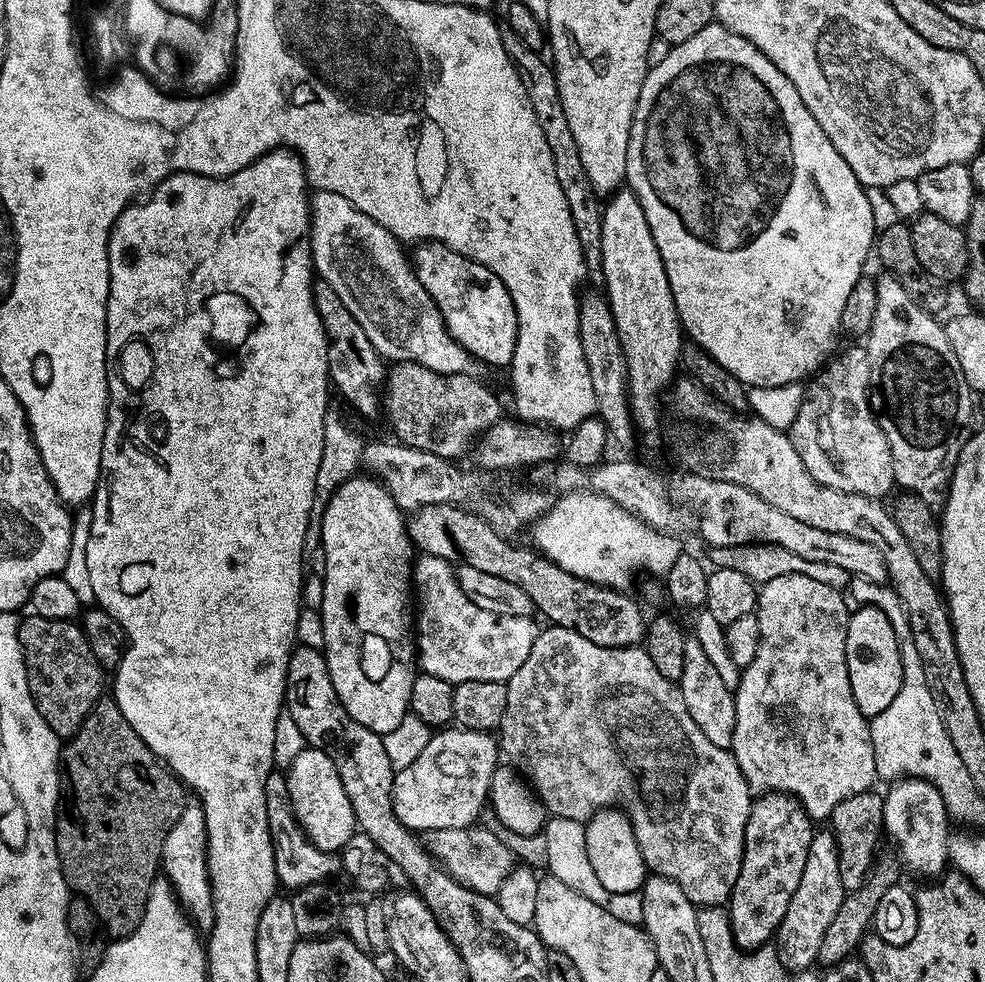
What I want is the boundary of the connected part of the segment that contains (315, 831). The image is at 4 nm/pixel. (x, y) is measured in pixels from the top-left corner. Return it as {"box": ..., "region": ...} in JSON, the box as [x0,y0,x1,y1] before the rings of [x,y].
{"box":[286,746,358,853],"region":[[[305,746],[302,754],[298,754],[298,758],[294,758],[294,762],[287,765],[286,772],[286,799],[308,843],[323,852],[339,853],[348,845],[350,838],[357,835],[358,825],[354,810],[350,806],[350,798],[342,786],[342,778],[334,762],[322,750]]]}

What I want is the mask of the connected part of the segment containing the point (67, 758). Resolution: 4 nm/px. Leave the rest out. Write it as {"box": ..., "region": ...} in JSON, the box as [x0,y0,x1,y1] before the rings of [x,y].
{"box":[54,698,183,937],"region":[[[111,698],[97,700],[76,735],[63,745],[60,813],[54,816],[56,853],[69,889],[96,911],[109,937],[129,936],[138,930],[152,884],[158,879],[164,836],[180,817],[183,791],[181,781],[161,767],[156,755],[134,734],[130,722],[126,722],[122,710]]]}

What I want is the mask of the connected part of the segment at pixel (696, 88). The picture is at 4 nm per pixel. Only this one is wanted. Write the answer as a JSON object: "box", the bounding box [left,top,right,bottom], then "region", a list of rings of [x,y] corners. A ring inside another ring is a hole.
{"box":[626,22,878,388],"region":[[[713,22],[702,30],[698,30],[698,34],[694,34],[694,38],[686,38],[686,42],[671,45],[667,57],[658,66],[649,68],[648,77],[642,82],[638,106],[632,115],[630,142],[626,154],[626,184],[638,198],[638,202],[642,202],[646,222],[650,222],[650,234],[654,234],[658,254],[662,254],[662,262],[666,266],[666,278],[670,282],[670,290],[674,298],[676,313],[680,316],[683,335],[691,343],[702,346],[702,350],[706,350],[706,354],[710,354],[710,358],[714,358],[714,362],[718,362],[718,366],[726,366],[726,370],[730,370],[730,374],[734,374],[734,378],[738,378],[748,388],[799,384],[815,376],[828,363],[830,357],[837,351],[836,336],[841,335],[842,306],[846,303],[850,290],[854,290],[854,282],[858,282],[860,277],[865,275],[864,263],[867,262],[868,256],[870,260],[870,253],[873,251],[878,229],[874,226],[874,214],[870,214],[870,202],[864,185],[858,182],[854,170],[850,170],[850,166],[846,166],[846,158],[842,158],[842,154],[838,154],[838,150],[834,150],[834,146],[830,142],[830,138],[826,138],[822,126],[818,126],[818,122],[814,122],[814,114],[810,114],[810,110],[806,110],[802,98],[798,98],[798,90],[794,90],[794,82],[790,82],[790,78],[786,78],[786,74],[782,74],[782,70],[778,70],[778,66],[774,66],[774,62],[770,62],[770,58],[766,58],[766,54],[762,54],[758,50],[758,46],[754,46],[754,42],[746,42],[746,38],[734,34],[729,28],[723,28],[719,22]]]}

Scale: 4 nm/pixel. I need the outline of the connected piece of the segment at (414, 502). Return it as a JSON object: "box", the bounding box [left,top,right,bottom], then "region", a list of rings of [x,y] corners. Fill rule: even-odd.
{"box":[362,439,471,514],"region":[[[391,439],[388,440],[376,440],[373,444],[365,443],[362,464],[384,485],[384,489],[388,491],[390,498],[394,498],[401,512],[411,514],[426,506],[456,504],[463,501],[460,499],[471,490],[471,478],[463,476],[456,469],[457,465],[453,461],[444,460],[438,454],[430,454],[426,450],[418,450],[393,442]]]}

